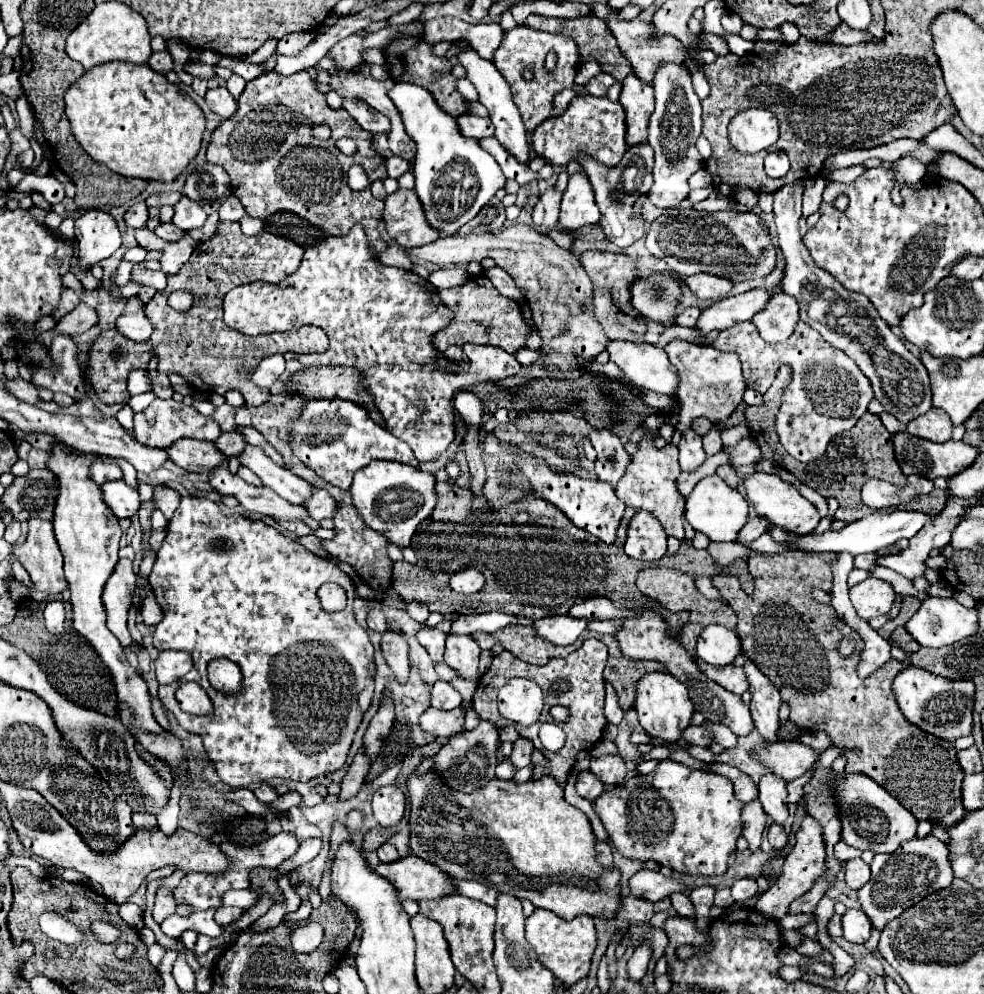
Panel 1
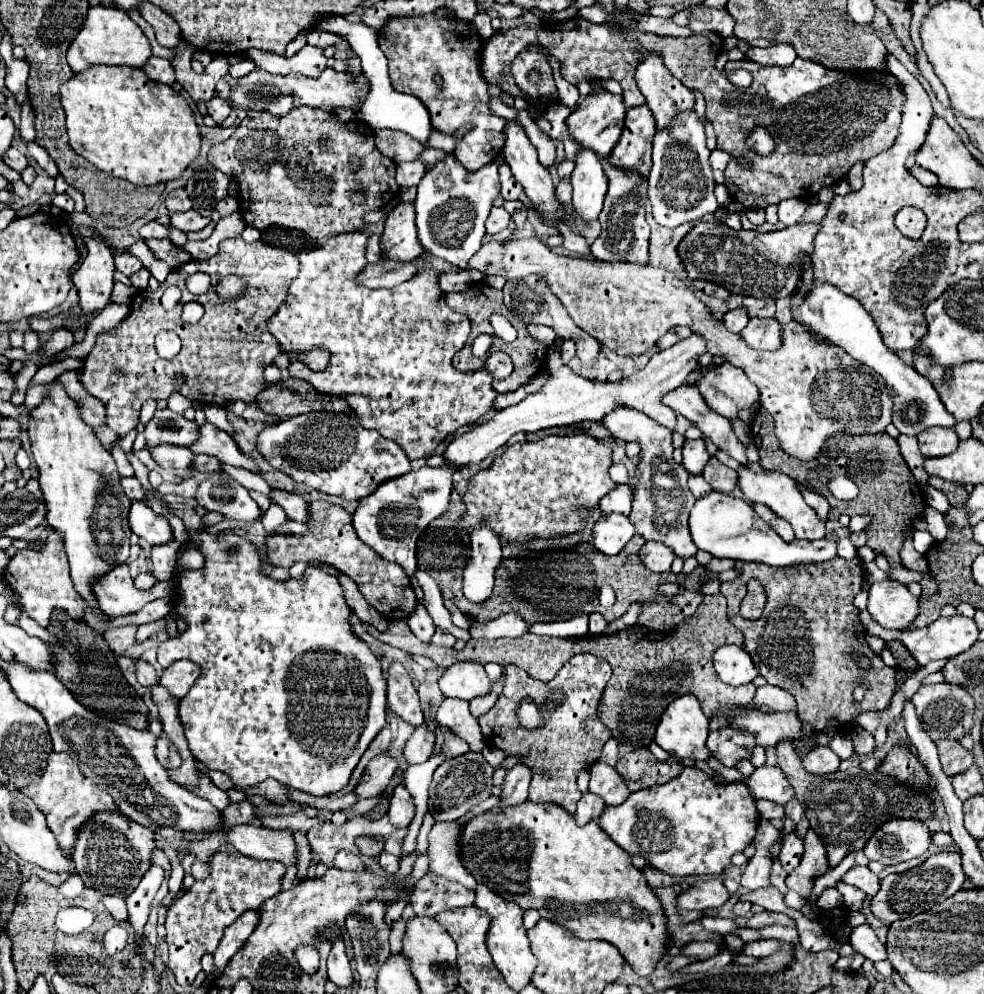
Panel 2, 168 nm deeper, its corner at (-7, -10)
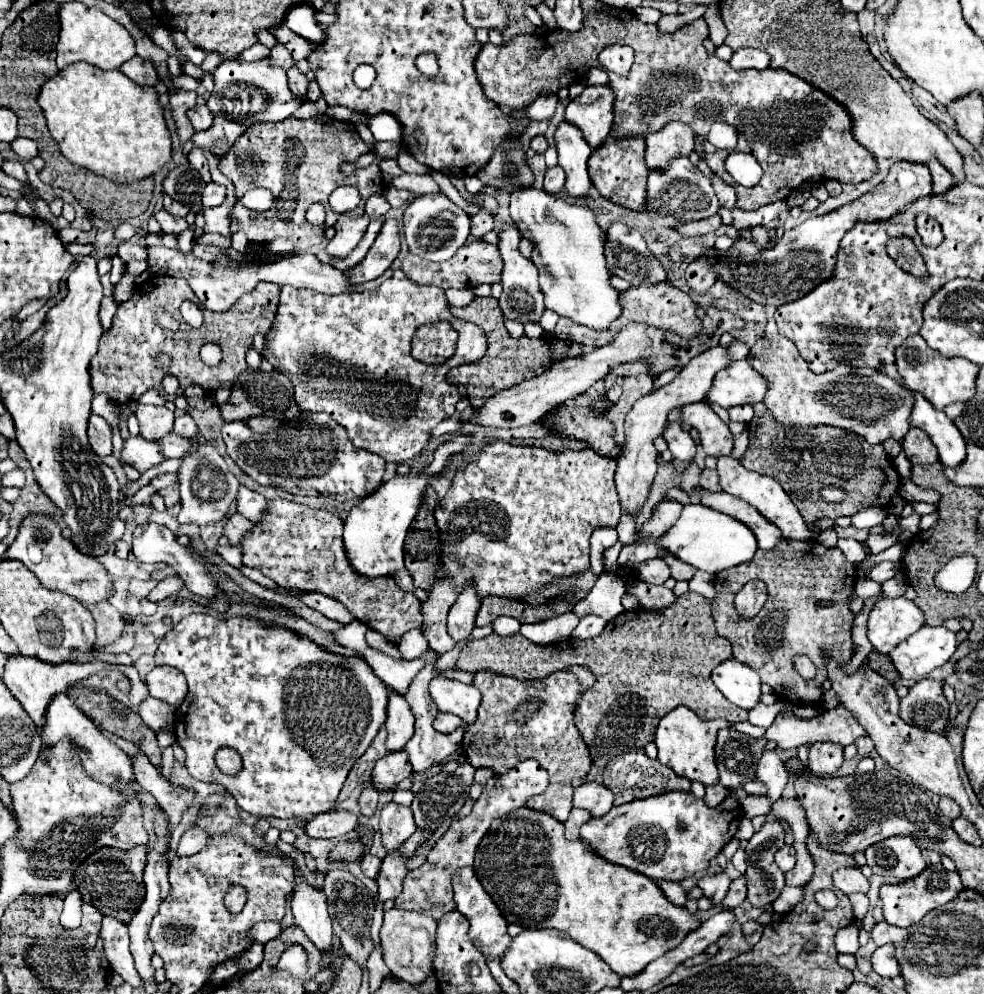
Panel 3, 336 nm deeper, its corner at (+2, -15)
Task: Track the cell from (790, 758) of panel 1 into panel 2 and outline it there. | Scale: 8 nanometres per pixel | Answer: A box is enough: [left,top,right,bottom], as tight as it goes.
[802,747,840,775]

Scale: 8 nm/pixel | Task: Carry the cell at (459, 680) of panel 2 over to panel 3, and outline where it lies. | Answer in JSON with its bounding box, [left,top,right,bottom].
[429,676,481,724]

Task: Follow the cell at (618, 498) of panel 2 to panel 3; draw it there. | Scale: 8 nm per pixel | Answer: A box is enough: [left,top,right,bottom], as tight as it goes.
[591,528,617,576]

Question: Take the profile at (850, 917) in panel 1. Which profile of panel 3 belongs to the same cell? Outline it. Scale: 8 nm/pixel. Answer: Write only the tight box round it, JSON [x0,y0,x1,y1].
[871,944,901,978]

